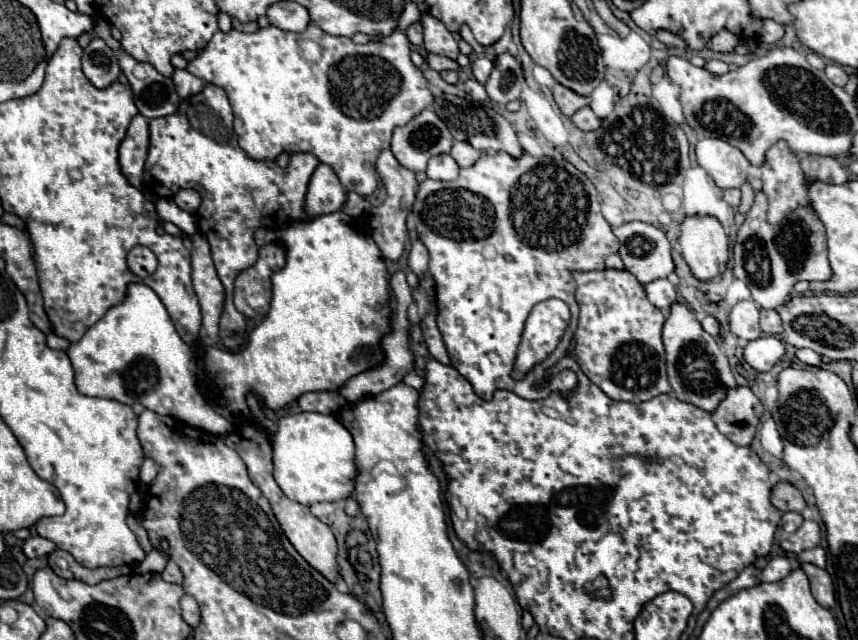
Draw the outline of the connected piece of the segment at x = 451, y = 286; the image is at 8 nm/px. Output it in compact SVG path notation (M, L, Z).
M483 152L473 166L459 168L459 178L453 180L453 182L437 182L437 180L427 178L421 184L419 192L417 192L417 200L415 200L415 206L413 206L413 218L415 218L415 230L419 234L419 240L427 246L429 256L431 256L429 270L435 278L435 288L437 288L437 294L439 294L437 326L443 334L443 342L445 342L445 348L451 356L451 364L457 368L457 372L461 376L465 376L471 382L471 386L475 388L475 392L483 400L491 400L497 390L515 392L525 400L543 400L543 398L547 398L555 390L555 380L549 380L549 382L543 382L543 378L513 380L509 374L511 374L511 368L513 368L513 362L515 362L517 346L521 342L523 324L525 324L531 308L539 300L547 300L547 298L561 298L563 302L567 302L569 308L571 308L571 322L569 322L569 330L567 330L567 344L569 344L569 338L573 336L573 332L577 328L577 314L579 314L579 306L575 302L573 272L577 272L577 270L603 270L605 268L605 258L619 250L619 240L613 234L605 216L601 214L601 200L599 200L599 194L597 194L597 188L593 186L593 182L567 160L553 160L553 158L547 158L547 156L535 158L527 152L523 152L519 158L513 158L507 152L495 152L495 154Z

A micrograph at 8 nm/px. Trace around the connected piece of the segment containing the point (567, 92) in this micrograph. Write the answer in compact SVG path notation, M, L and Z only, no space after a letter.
M561 84L553 86L553 96L555 96L555 102L559 104L561 112L567 116L573 116L579 108L585 108L591 104L589 96L581 96L581 94L577 94L571 88L565 88Z

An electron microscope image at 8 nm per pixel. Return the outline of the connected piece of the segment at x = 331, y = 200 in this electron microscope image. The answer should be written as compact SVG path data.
M319 164L311 176L305 208L311 218L341 210L341 182L335 170L327 164Z

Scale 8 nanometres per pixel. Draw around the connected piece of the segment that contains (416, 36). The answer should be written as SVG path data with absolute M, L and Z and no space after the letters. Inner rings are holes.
M419 22L411 24L411 26L407 28L407 36L409 36L409 42L411 42L411 44L421 46L421 44L423 44L423 26L421 26Z

